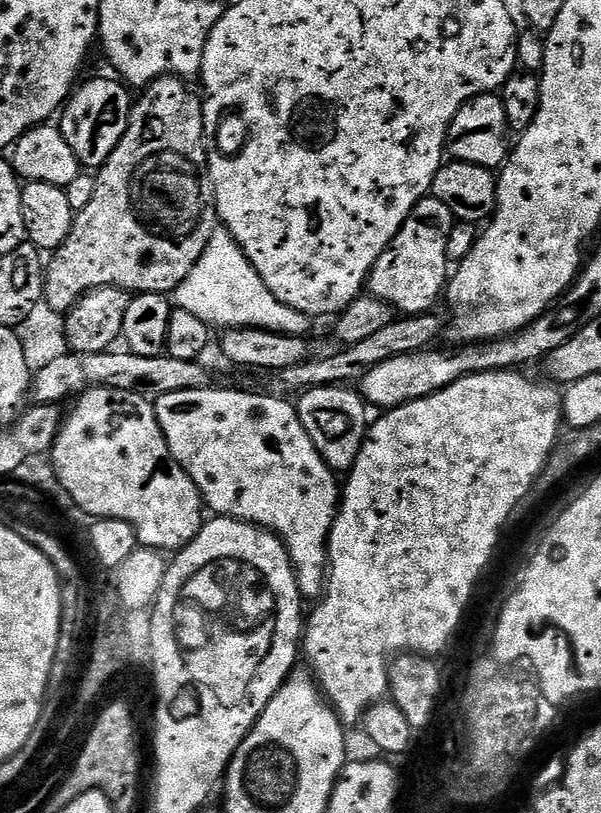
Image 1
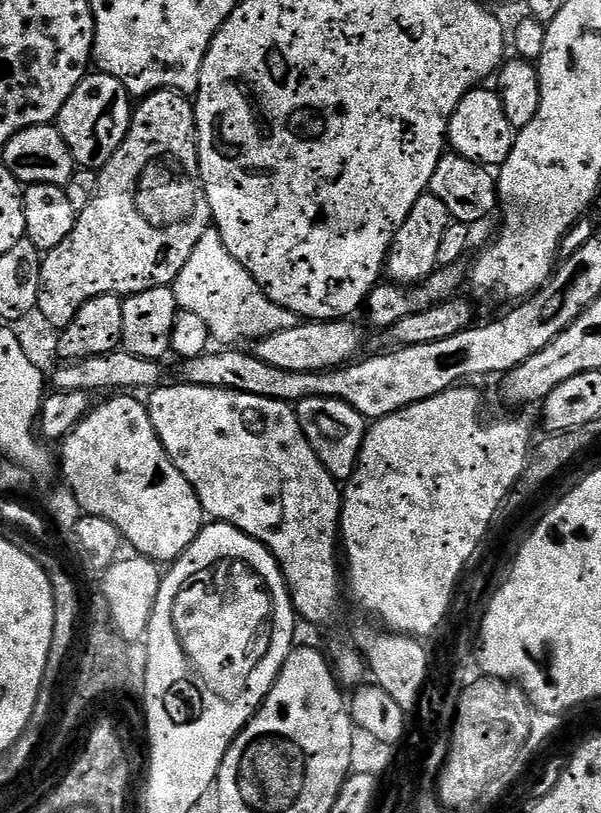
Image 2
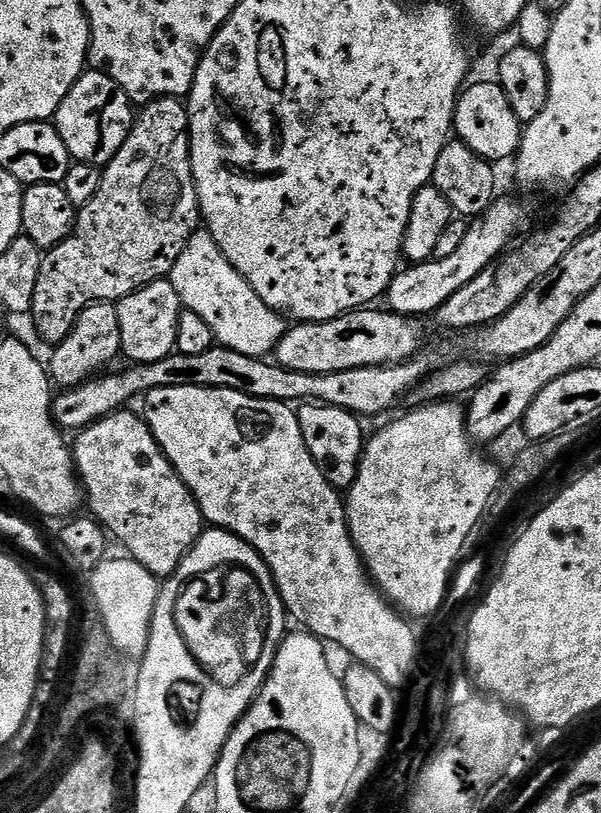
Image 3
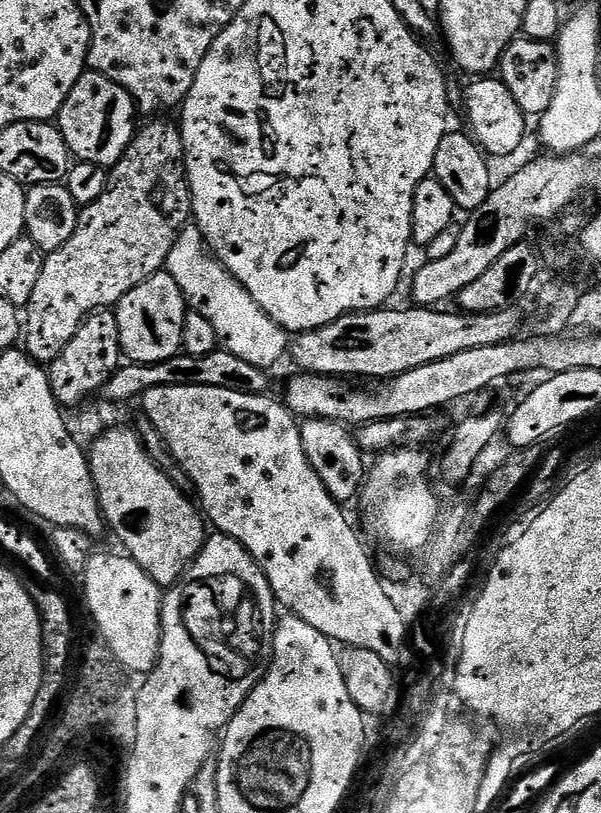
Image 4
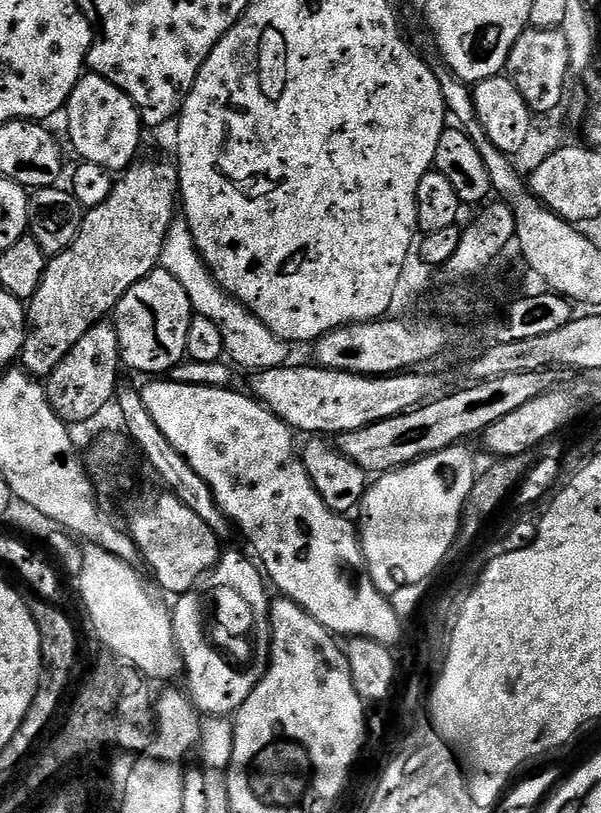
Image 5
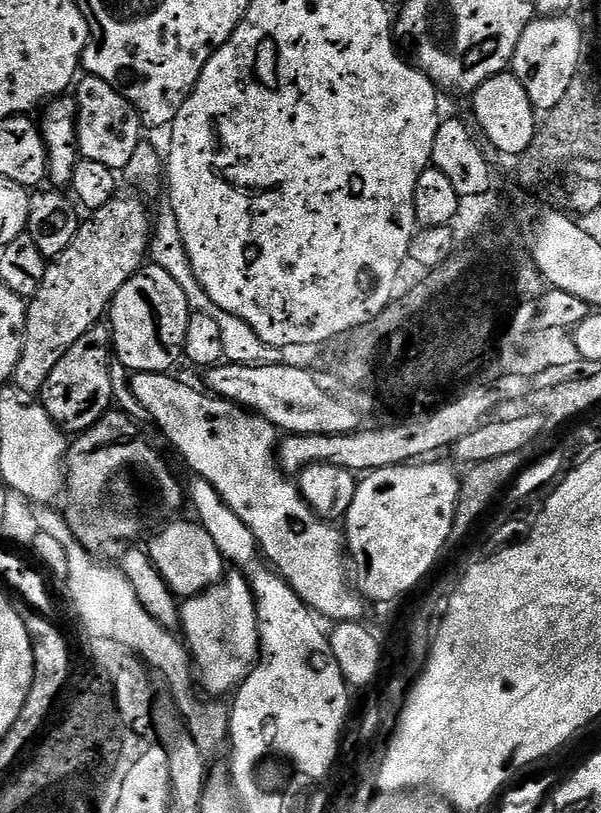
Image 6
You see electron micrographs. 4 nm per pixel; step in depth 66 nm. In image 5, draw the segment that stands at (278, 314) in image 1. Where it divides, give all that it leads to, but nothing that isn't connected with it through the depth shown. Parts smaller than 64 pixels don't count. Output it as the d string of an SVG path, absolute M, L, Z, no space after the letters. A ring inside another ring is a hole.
M182 218L173 219L166 230L166 240L162 246L159 267L174 274L174 279L182 285L182 290L186 290L186 298L190 298L193 313L202 318L210 318L210 322L214 322L214 326L222 330L224 350L227 359L233 365L241 364L244 368L264 372L268 368L283 368L289 363L289 341L277 338L245 304L237 302L213 278L211 270L208 269L200 257L199 250L196 249L196 243L190 234L187 222Z

